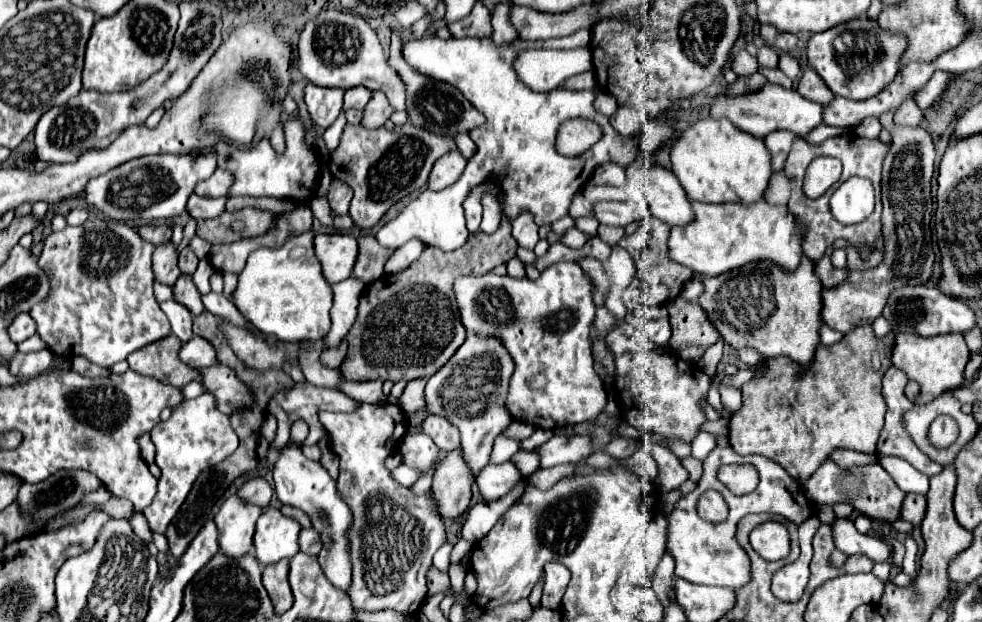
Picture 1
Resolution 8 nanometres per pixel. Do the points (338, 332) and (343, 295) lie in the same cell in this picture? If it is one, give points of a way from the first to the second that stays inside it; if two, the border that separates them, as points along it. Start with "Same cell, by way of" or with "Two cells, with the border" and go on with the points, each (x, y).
Same cell, by way of (337, 314)

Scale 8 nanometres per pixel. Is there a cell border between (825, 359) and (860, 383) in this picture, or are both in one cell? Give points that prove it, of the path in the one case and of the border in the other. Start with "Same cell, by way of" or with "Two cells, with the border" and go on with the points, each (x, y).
Same cell, by way of (844, 369)

